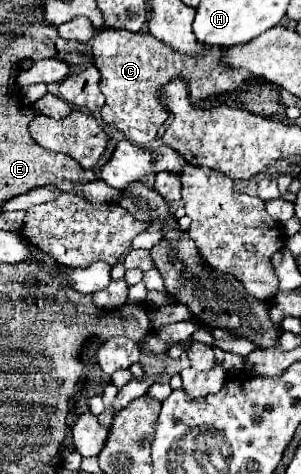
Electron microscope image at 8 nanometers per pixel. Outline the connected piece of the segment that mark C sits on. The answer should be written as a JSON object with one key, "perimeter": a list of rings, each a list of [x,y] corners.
{"perimeter":[[[107,26],[101,28],[91,42],[91,54],[95,58],[93,64],[101,72],[101,92],[105,94],[105,106],[101,108],[103,122],[121,130],[127,140],[145,146],[155,140],[159,128],[167,120],[167,110],[161,104],[159,88],[171,80],[185,80],[189,86],[189,98],[193,102],[241,90],[245,82],[257,80],[257,76],[247,74],[247,70],[223,66],[223,50],[227,48],[211,46],[211,50],[207,50],[203,56],[179,54],[149,32],[129,32]]]}

